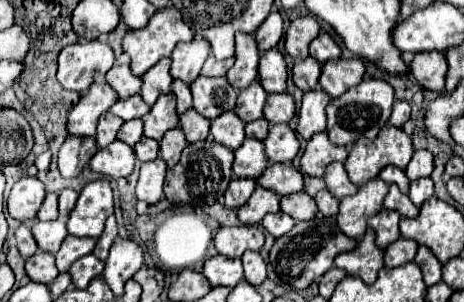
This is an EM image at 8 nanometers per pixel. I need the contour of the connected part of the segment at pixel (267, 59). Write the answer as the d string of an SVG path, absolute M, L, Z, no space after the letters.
M278 49L262 51L260 53L260 65L258 65L260 85L266 93L284 93L286 91L286 61L280 55Z

